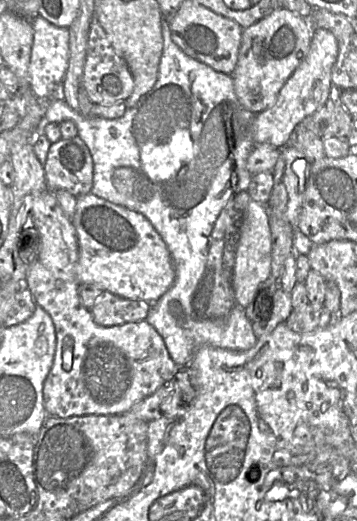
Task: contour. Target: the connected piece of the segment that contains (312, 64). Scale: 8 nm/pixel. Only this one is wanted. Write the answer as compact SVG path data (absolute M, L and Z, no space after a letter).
M315 29L307 56L280 89L275 104L256 114L253 123L253 137L256 145L269 144L280 149L290 142L296 126L334 95L331 69L337 54L338 44L335 36L326 29Z

